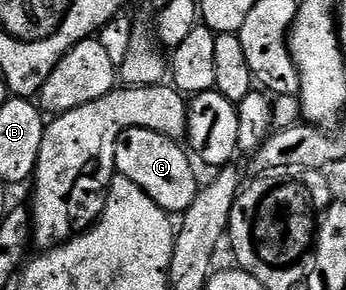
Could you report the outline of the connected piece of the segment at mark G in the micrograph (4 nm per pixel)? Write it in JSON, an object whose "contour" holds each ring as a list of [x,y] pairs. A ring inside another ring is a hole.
{"contour":[[[129,128],[123,130],[117,140],[115,157],[115,174],[125,180],[133,180],[133,184],[153,200],[153,204],[172,216],[182,216],[201,189],[201,181],[195,175],[196,163],[192,155],[179,145],[176,139],[165,136],[160,130]]]}

